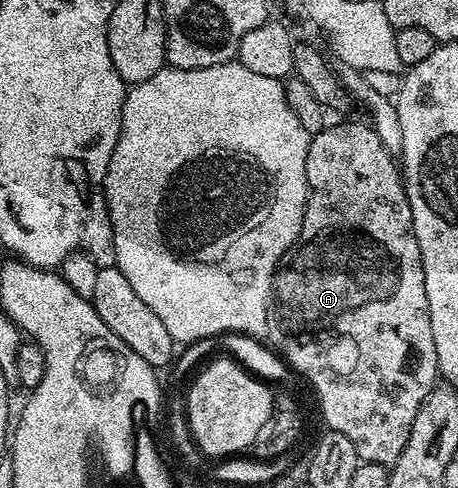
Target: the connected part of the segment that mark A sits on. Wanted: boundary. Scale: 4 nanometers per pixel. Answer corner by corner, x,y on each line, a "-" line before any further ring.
364,121
364,123
338,123
335,127
333,127
333,125
327,125
322,128
320,133
311,135
310,144
308,145
308,161
306,162
306,180
308,181
308,193
306,194
306,208
304,209
302,232
298,234
298,242
283,255
280,262
278,262
277,269
274,270
274,285
270,288
268,329
266,330
265,338
268,340
269,346
273,348
286,363
296,369
301,369
301,371
305,372
305,375
310,375
310,379
314,380
314,383
317,383
318,391
321,392
322,399
316,407
319,412
322,412
322,419
327,423
325,426
336,433
344,433
344,437
348,437
348,441
352,441
352,445
356,445
356,453
361,462
379,463
389,468
400,457
400,453
404,451
404,445
408,443
408,433
412,433
412,421
416,421
416,413
420,413
420,405
424,405
428,393
434,390
440,379
438,374
438,358
436,357
436,341
432,341
432,321
428,317
428,293
424,289
424,265
420,257
420,245
414,236
414,218
412,217
410,202
406,196
406,184
395,156
390,155
388,149
381,143
380,137
374,132
373,126
366,121

